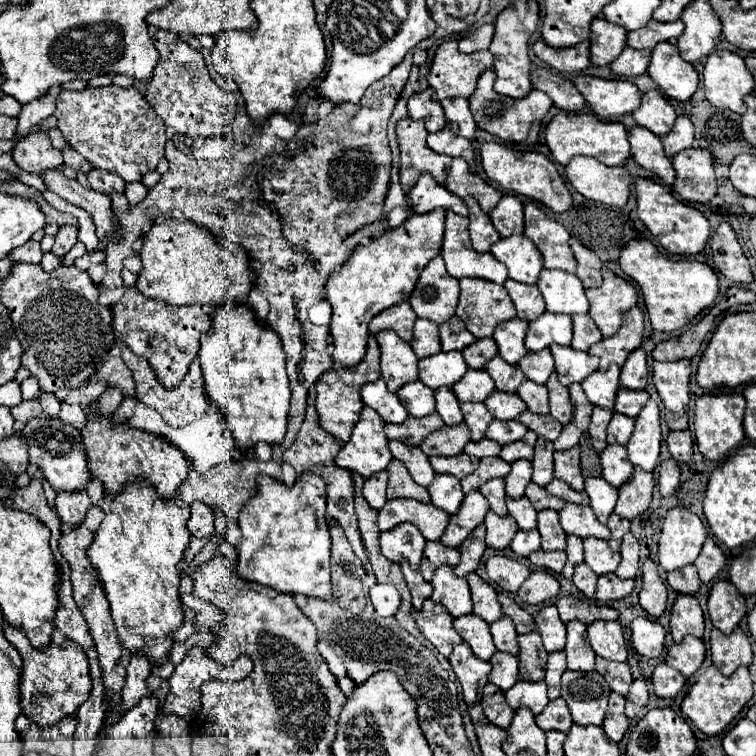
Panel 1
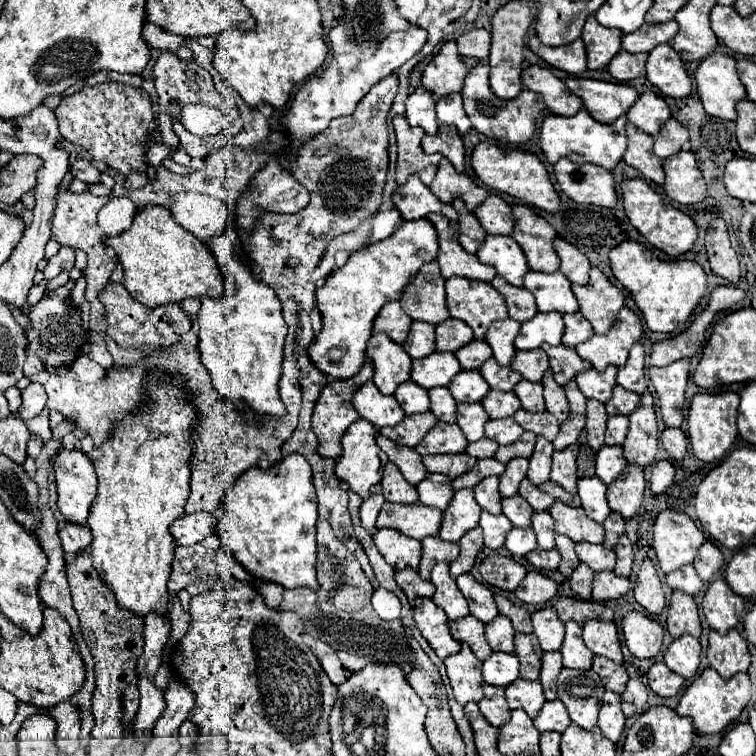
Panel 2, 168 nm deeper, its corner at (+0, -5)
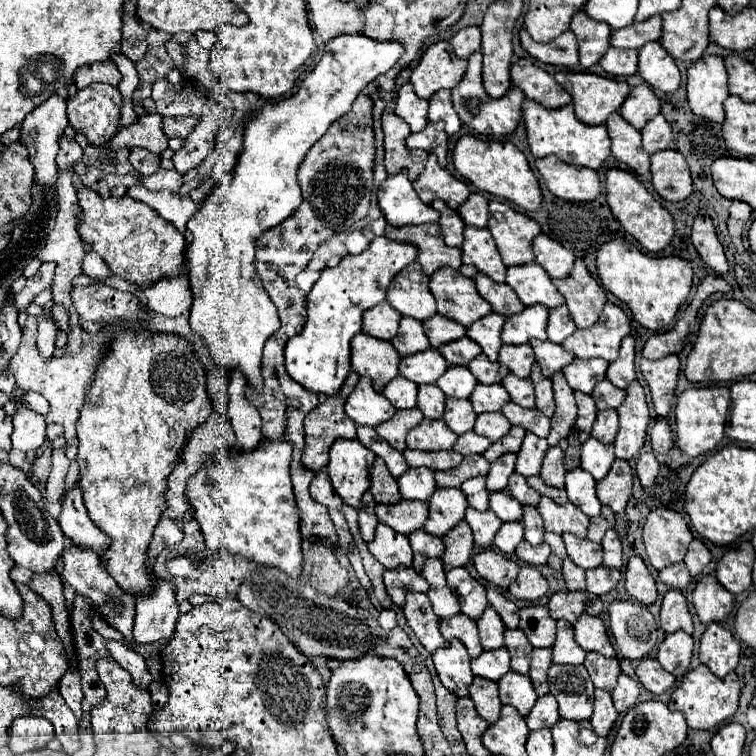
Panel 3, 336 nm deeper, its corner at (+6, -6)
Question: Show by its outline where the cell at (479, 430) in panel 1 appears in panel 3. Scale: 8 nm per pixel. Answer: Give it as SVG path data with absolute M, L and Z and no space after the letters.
M446 398L446 408L444 408L444 422L456 432L458 436L464 432L470 432L476 422L476 412L468 400L460 398Z

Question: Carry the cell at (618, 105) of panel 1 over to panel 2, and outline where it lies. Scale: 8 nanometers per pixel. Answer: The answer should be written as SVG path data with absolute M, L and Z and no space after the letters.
M568 77L566 85L584 101L588 113L600 123L614 123L620 115L626 115L638 99L636 89L622 83Z

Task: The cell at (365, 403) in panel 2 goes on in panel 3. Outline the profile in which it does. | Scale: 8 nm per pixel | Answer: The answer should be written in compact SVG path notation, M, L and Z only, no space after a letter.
M360 376L356 388L346 400L344 410L356 424L362 426L378 426L390 420L396 412L396 408L380 392L372 388L370 378L366 376Z

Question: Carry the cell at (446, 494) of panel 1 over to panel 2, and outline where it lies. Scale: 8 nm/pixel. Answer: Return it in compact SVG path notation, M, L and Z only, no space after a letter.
M428 473L428 477L424 481L420 481L420 485L416 485L418 495L420 495L420 503L436 507L440 511L444 511L450 501L452 501L452 485L450 485L450 477L444 477L440 473Z

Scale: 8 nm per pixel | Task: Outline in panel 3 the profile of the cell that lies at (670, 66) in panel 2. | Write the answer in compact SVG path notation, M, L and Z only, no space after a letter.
M648 42L640 48L638 74L652 88L658 88L662 92L676 92L680 86L680 70L660 42Z

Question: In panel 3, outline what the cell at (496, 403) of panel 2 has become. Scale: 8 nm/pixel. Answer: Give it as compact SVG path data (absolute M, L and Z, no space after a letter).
M478 384L474 392L470 394L470 402L474 404L476 414L482 412L498 412L506 402L510 400L508 392L502 388L502 384Z

